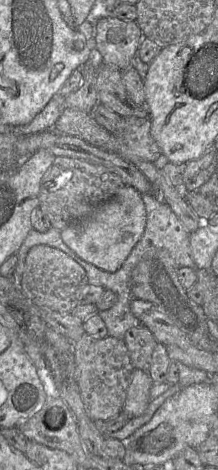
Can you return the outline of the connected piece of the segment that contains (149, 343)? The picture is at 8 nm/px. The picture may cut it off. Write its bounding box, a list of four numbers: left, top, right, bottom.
[124,324,158,372]

